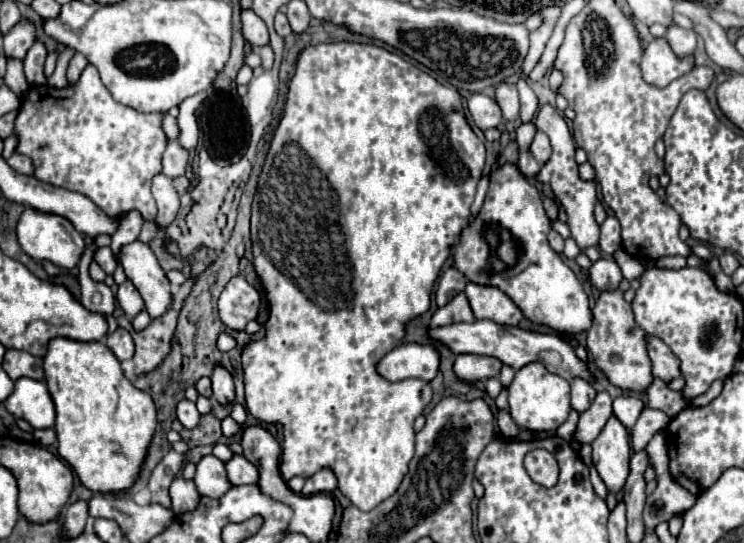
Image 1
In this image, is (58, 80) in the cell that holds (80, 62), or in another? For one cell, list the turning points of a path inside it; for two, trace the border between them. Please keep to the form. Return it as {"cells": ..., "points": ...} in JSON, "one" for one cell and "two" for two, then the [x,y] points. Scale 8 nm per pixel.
{"cells":"two","points":[[68,86],[68,80],[66,75],[67,66],[70,62],[70,59],[74,56],[75,52]]}

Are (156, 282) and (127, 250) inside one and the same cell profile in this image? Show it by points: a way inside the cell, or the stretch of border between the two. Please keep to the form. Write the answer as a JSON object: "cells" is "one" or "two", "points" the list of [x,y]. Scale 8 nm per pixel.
{"cells":"one","points":[[148,281],[140,257]]}

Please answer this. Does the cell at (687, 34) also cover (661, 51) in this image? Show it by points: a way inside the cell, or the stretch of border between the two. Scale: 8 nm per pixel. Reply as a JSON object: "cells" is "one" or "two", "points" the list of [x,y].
{"cells":"two","points":[[664,36],[670,42],[670,47],[672,47],[674,53],[677,53],[679,56],[686,56],[696,53]]}

